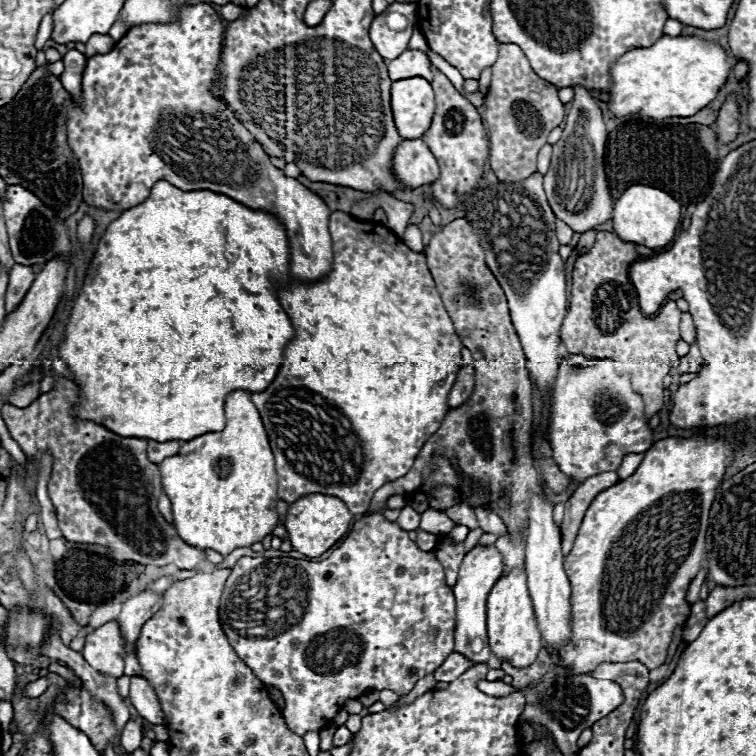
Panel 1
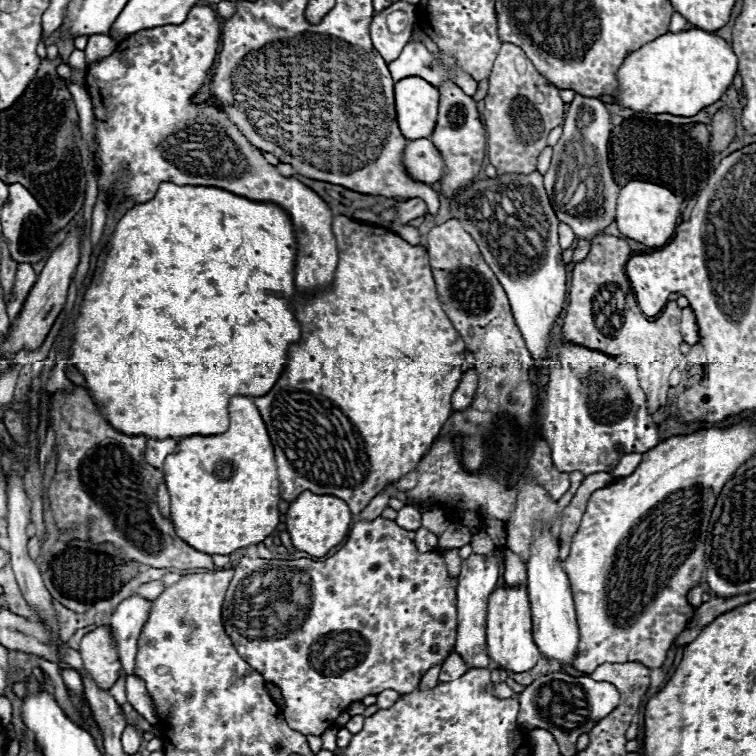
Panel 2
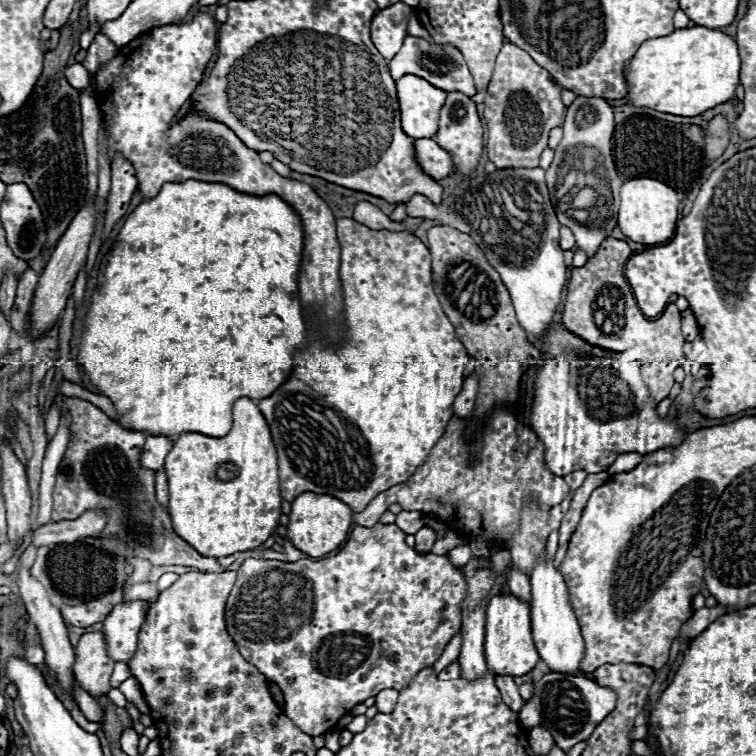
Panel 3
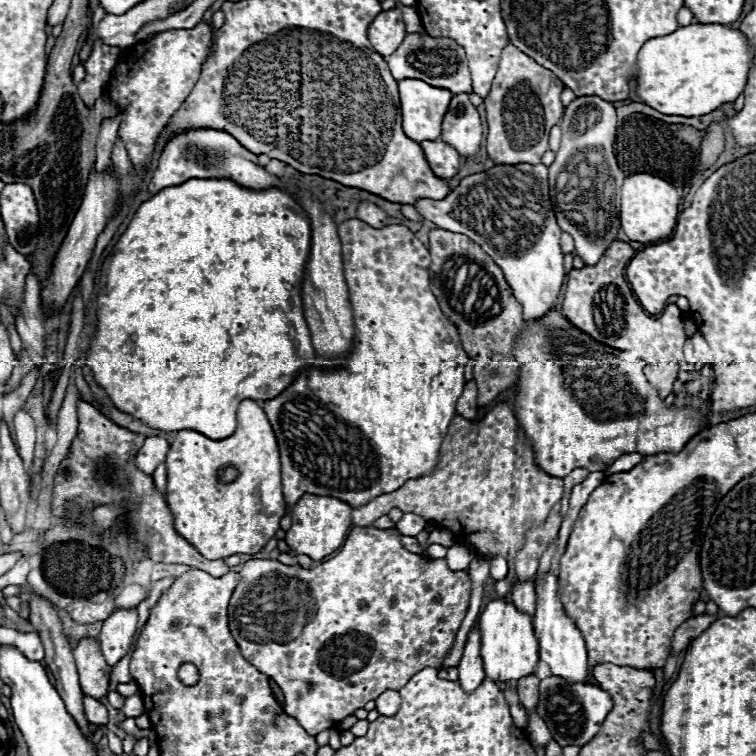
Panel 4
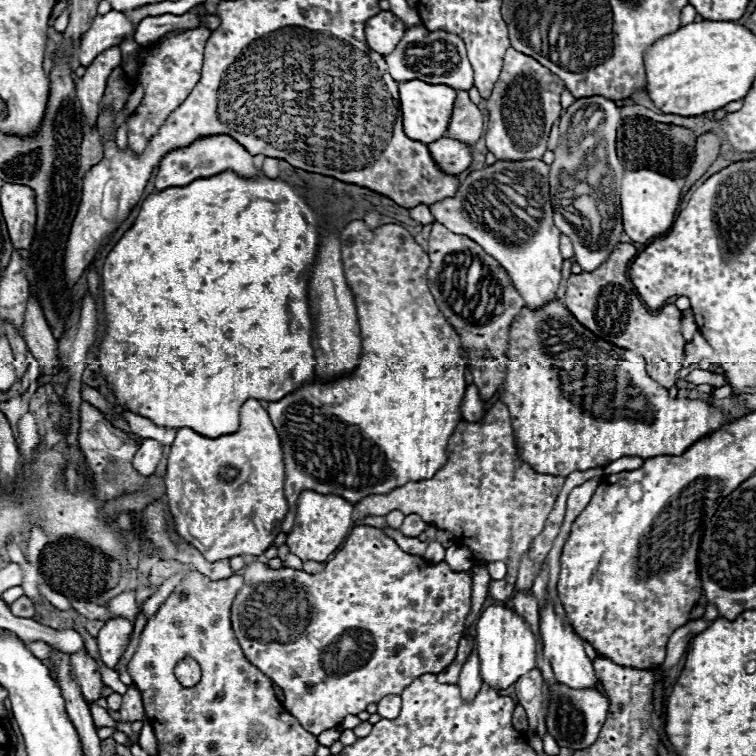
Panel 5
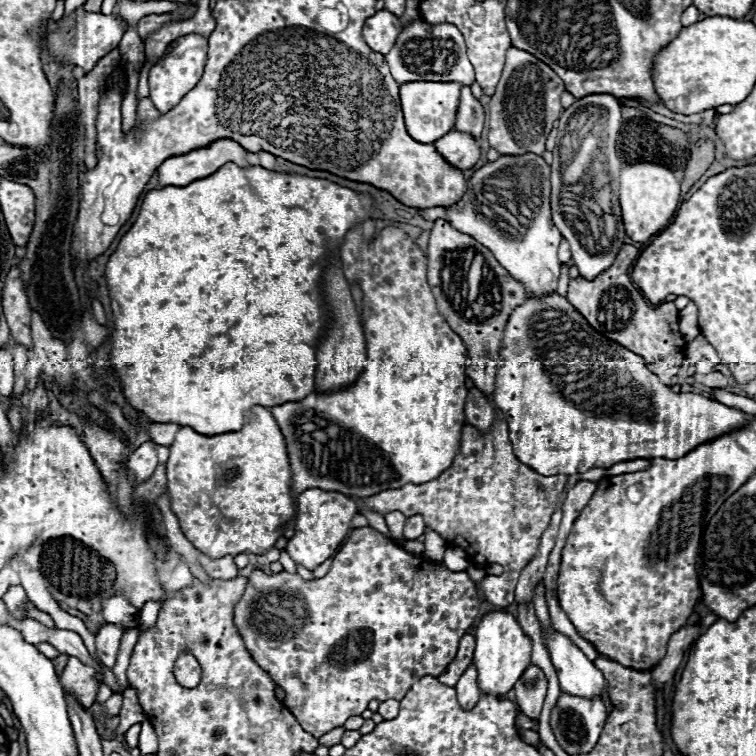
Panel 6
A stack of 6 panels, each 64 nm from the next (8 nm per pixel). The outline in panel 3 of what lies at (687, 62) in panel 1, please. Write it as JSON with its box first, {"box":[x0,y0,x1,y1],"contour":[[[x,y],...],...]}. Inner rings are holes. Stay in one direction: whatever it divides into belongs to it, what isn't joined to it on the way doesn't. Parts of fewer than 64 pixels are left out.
{"box":[626,26,742,116],"contour":[[[688,26],[668,36],[646,40],[626,68],[628,102],[674,116],[700,116],[734,98],[740,84],[742,58],[734,36],[718,28]]]}

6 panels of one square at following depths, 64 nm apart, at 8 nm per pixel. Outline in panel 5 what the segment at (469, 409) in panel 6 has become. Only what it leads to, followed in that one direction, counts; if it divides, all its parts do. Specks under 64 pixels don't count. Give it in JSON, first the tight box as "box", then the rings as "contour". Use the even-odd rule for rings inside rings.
{"box":[462,384,486,422],"contour":[[[470,384],[466,388],[466,394],[464,394],[464,400],[462,400],[462,418],[466,422],[482,422],[484,420],[484,414],[486,414],[486,402],[480,400],[480,394],[478,394],[478,388],[474,384]]]}

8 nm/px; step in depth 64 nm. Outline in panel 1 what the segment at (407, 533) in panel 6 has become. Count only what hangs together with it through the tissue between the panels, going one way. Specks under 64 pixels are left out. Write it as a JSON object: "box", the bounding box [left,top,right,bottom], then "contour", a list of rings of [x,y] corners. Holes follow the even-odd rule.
{"box":[396,506,420,530],"contour":[[[404,506],[404,508],[400,510],[400,516],[398,516],[396,524],[398,524],[402,530],[418,530],[420,512],[416,512],[412,506]]]}

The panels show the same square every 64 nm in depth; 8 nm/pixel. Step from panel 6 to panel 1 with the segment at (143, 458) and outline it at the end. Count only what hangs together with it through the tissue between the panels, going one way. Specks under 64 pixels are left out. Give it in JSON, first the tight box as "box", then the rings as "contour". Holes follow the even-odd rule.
{"box":[148,440,180,464],"contour":[[[148,440],[148,458],[154,464],[160,464],[164,458],[174,456],[180,448],[178,440],[170,440],[170,442],[156,442],[156,440]]]}

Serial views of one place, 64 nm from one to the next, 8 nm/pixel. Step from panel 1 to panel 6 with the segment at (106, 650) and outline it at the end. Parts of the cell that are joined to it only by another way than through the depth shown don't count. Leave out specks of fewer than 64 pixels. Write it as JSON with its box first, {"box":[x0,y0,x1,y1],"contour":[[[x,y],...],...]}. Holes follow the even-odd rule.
{"box":[60,658,98,708],"contour":[[[70,658],[64,672],[60,674],[60,684],[66,694],[72,694],[80,706],[90,708],[98,694],[96,670],[84,666],[78,658]]]}

